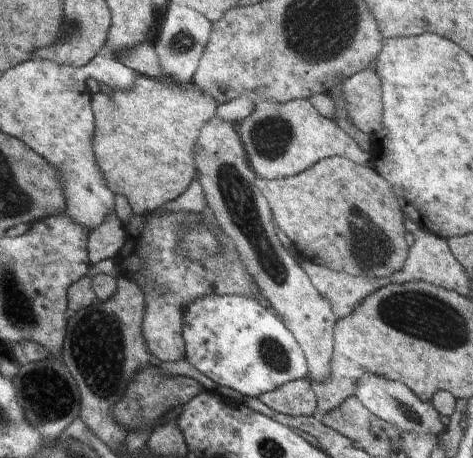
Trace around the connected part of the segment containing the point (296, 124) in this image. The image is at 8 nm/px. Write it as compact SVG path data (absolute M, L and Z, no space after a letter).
M309 100L284 104L260 101L249 117L236 123L236 129L254 172L263 179L276 180L303 173L317 162L339 156L373 169L373 157L333 120L327 119Z

